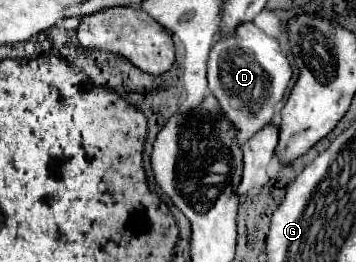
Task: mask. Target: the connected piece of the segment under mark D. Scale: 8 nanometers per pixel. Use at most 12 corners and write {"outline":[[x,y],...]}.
{"outline":[[254,23],[218,39],[208,85],[244,145],[292,69]]}

